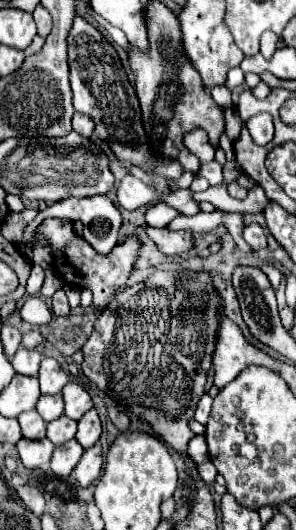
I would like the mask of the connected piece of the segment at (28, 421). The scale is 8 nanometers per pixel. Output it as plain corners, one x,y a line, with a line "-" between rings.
28,410
24,414
18,416
20,428
22,428
22,436
30,438
30,440
40,440
46,436
46,422
38,416
36,410

